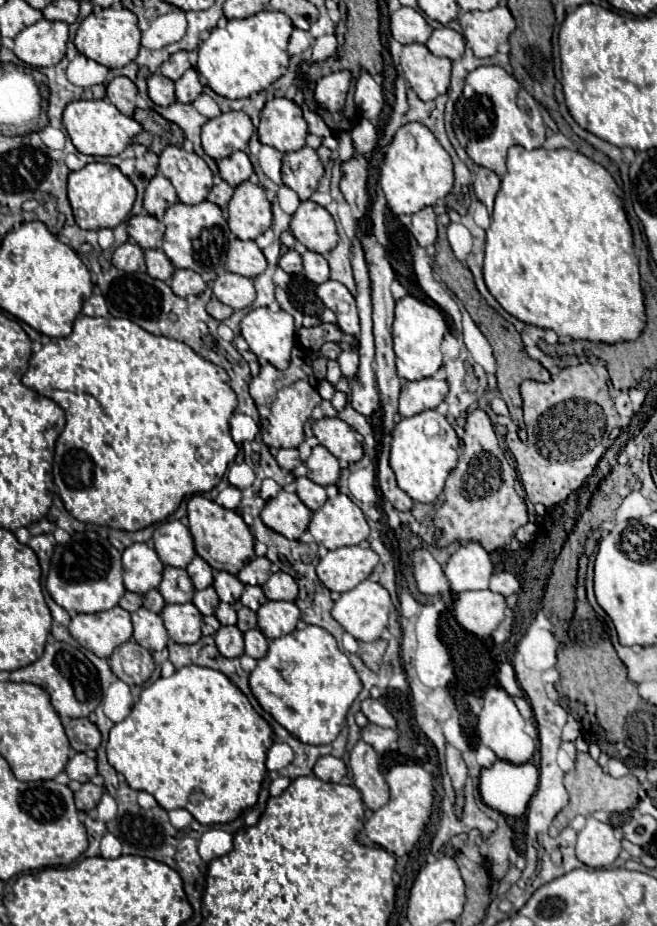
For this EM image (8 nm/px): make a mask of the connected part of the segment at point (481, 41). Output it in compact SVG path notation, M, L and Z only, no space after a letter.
M499 3L491 11L467 11L459 15L463 39L477 57L493 57L497 45L505 43L515 29L515 19L505 3Z

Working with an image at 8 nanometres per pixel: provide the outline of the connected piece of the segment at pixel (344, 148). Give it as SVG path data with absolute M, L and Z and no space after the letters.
M341 133L339 135L339 159L341 161L349 161L353 157L353 141L349 133Z

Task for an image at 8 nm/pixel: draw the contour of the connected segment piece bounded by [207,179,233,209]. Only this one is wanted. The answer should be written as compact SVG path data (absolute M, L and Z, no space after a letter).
M221 179L221 183L215 183L215 187L211 189L211 193L209 193L207 199L209 199L211 203L219 205L221 209L225 209L227 203L229 203L229 199L231 199L231 195L233 195L233 187Z

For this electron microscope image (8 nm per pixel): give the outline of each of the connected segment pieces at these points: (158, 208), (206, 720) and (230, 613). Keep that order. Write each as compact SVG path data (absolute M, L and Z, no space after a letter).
M157 173L147 189L145 189L145 197L143 197L143 207L149 215L157 217L157 219L163 219L163 213L167 207L175 205L179 201L177 193L175 193L175 187L171 185L169 179L165 179L161 173Z
M189 665L177 669L169 679L159 677L141 691L131 715L111 729L107 759L121 775L125 775L129 787L151 793L165 811L183 807L203 825L221 825L235 821L245 809L257 803L267 773L265 753L271 743L271 725L253 709L237 685L233 685L221 671Z
M219 603L215 617L221 621L221 625L235 625L237 623L237 611L229 603Z

